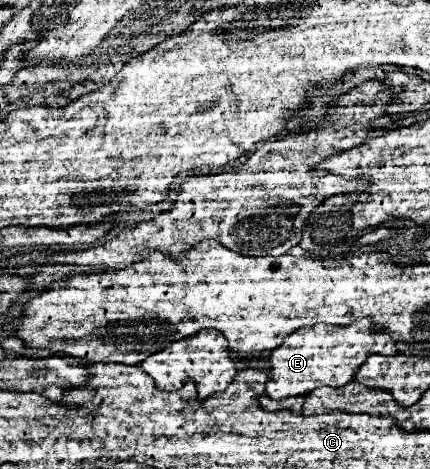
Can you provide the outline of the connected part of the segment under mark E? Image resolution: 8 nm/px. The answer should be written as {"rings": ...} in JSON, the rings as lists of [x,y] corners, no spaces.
{"rings":[[[370,318],[356,320],[348,326],[316,324],[310,328],[300,328],[288,334],[288,338],[284,338],[284,342],[272,350],[266,394],[272,400],[284,400],[288,396],[310,394],[320,386],[346,386],[354,380],[356,370],[366,362],[370,354],[396,354],[396,342],[388,334],[374,334]]]}

